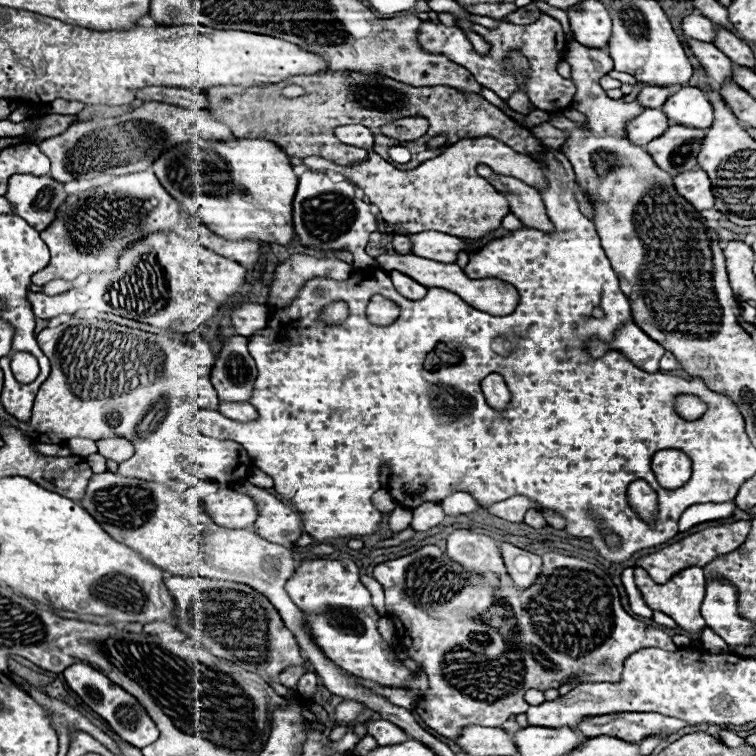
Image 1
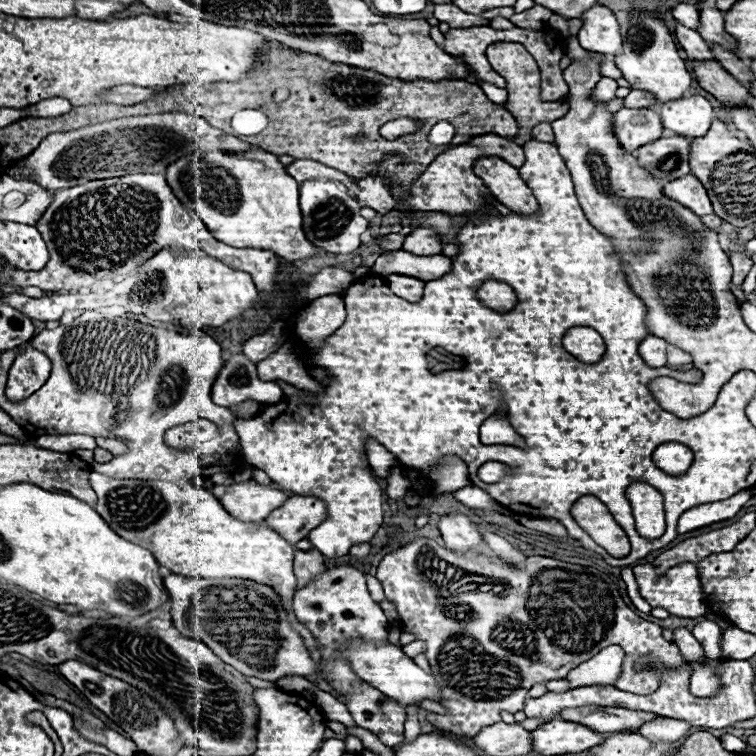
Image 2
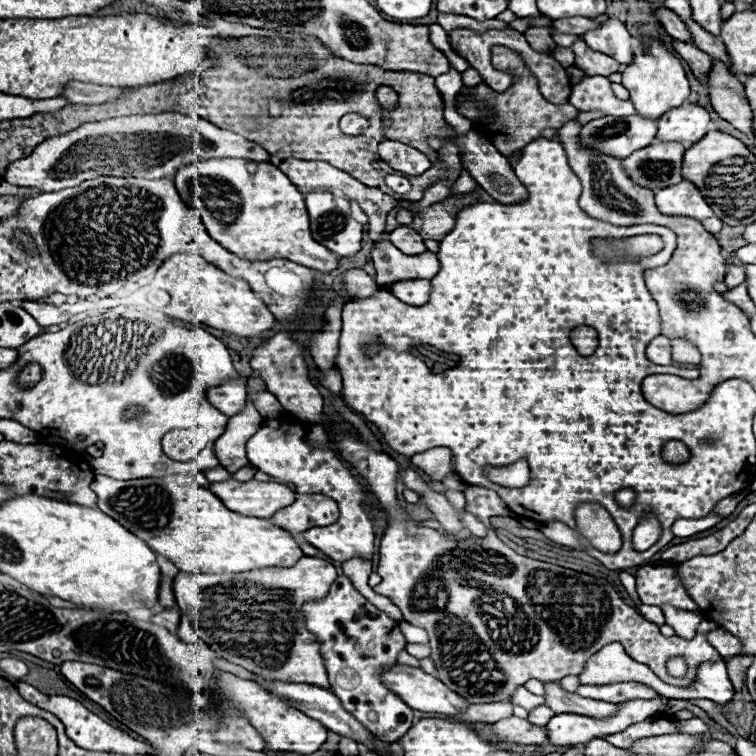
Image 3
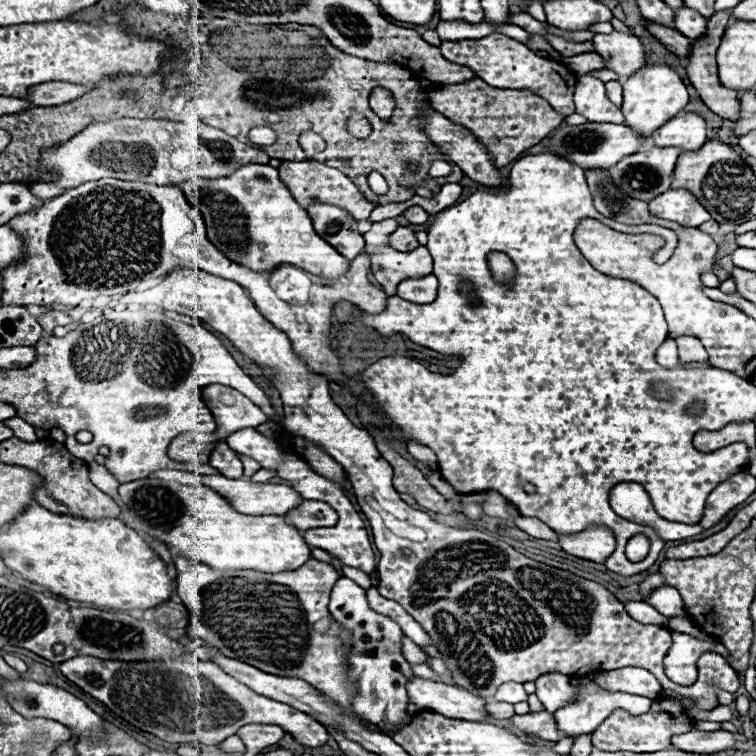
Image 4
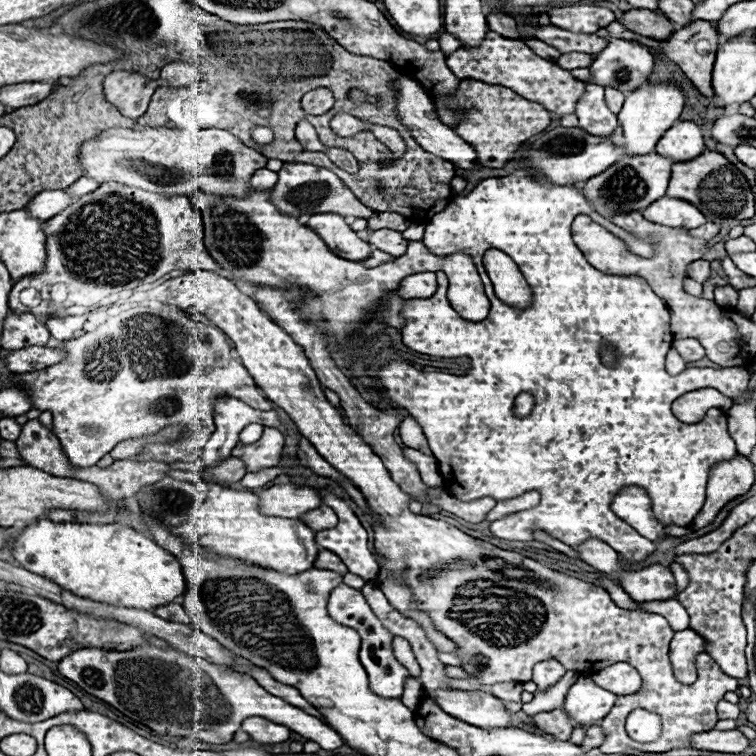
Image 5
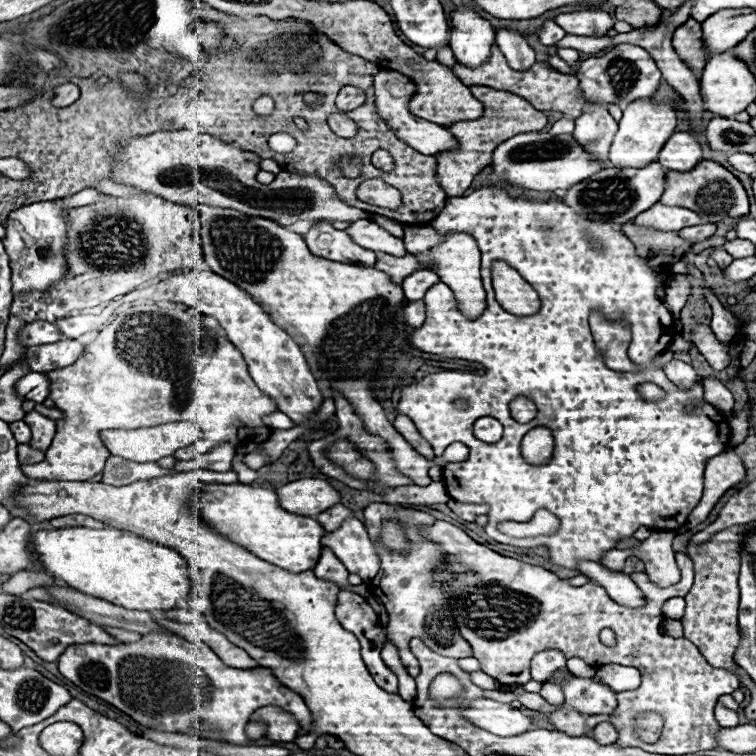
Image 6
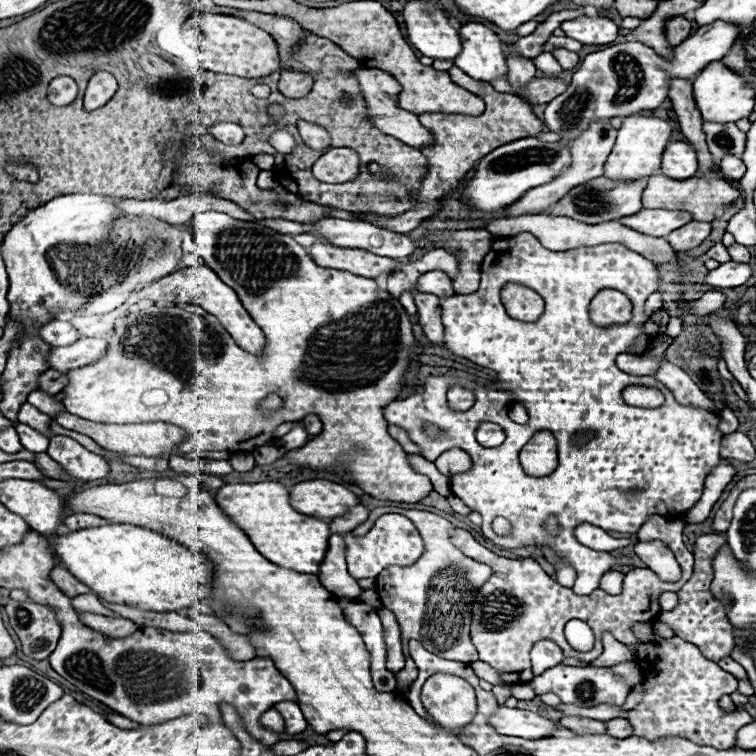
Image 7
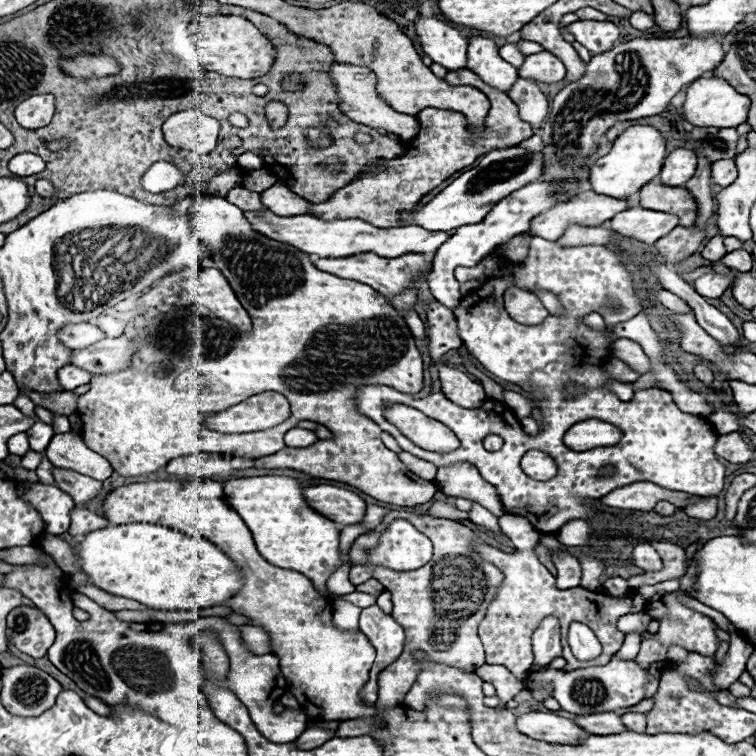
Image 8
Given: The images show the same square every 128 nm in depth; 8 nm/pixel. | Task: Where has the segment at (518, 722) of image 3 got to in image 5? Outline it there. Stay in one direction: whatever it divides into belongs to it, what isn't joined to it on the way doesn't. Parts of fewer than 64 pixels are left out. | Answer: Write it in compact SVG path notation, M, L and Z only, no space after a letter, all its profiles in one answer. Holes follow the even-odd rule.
M562 708L540 712L532 716L532 720L534 720L534 726L544 730L546 734L552 734L556 740L568 740L568 736L572 734L572 722Z

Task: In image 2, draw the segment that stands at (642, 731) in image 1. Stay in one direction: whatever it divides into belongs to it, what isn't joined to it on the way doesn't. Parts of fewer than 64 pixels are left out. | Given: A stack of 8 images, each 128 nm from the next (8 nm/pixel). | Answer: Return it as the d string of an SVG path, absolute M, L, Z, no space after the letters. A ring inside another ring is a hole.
M586 706L586 708L568 708L566 712L560 712L560 718L582 724L594 732L626 732L636 730L646 722L652 722L660 716L652 712L634 712L626 708L608 708L601 706Z

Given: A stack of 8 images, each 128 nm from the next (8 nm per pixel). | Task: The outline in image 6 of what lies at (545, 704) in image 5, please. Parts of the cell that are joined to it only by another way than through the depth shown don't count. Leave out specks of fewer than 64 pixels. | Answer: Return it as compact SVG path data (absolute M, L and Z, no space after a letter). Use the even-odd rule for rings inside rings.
M548 682L548 684L544 684L542 690L540 690L540 696L542 696L548 704L552 704L552 706L562 706L562 704L564 704L562 684L558 684L558 682Z

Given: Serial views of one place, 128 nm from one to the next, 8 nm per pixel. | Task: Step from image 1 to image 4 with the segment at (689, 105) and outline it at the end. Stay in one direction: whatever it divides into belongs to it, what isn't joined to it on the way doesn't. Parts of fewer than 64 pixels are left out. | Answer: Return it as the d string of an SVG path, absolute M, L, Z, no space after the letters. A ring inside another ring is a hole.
M694 112L680 114L662 124L652 134L652 140L656 146L678 146L684 152L698 150L706 142L706 122Z

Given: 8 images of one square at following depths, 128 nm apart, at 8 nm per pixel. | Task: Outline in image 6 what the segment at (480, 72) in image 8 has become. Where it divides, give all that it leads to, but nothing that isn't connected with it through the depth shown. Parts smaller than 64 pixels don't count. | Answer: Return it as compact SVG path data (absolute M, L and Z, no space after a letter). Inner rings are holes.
M458 6L450 12L450 48L460 64L476 68L490 56L494 28L474 8Z

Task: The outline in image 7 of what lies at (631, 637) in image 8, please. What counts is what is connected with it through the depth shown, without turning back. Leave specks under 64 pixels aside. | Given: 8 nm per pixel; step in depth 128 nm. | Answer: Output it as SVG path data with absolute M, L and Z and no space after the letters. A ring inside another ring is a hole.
M610 640L610 642L604 644L602 656L596 658L590 666L606 668L606 666L612 666L612 664L616 664L616 662L620 662L620 660L634 660L634 652L632 652L628 646L620 644L618 640Z

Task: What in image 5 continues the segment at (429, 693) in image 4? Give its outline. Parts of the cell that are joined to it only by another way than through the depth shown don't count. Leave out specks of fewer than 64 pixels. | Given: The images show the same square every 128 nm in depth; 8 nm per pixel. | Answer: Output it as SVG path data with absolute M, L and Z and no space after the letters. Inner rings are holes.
M436 690L436 704L450 716L478 728L508 728L510 714L502 700L480 690Z

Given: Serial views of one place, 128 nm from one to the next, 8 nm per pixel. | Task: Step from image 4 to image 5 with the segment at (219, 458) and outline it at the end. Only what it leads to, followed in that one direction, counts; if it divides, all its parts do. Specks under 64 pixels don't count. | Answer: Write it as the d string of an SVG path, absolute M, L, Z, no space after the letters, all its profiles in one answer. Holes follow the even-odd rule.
M226 458L220 462L220 466L210 466L204 470L202 478L206 482L217 484L233 484L239 482L246 474L246 466L238 458Z

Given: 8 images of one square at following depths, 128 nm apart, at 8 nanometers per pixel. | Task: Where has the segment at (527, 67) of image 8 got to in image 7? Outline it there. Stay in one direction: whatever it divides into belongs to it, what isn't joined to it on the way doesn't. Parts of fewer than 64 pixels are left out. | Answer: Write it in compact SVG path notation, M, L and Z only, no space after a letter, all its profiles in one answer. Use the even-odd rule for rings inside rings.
M550 52L538 54L538 56L534 58L534 66L536 66L542 74L546 74L546 76L556 76L556 74L562 72L562 66L558 64L558 60L556 60Z

